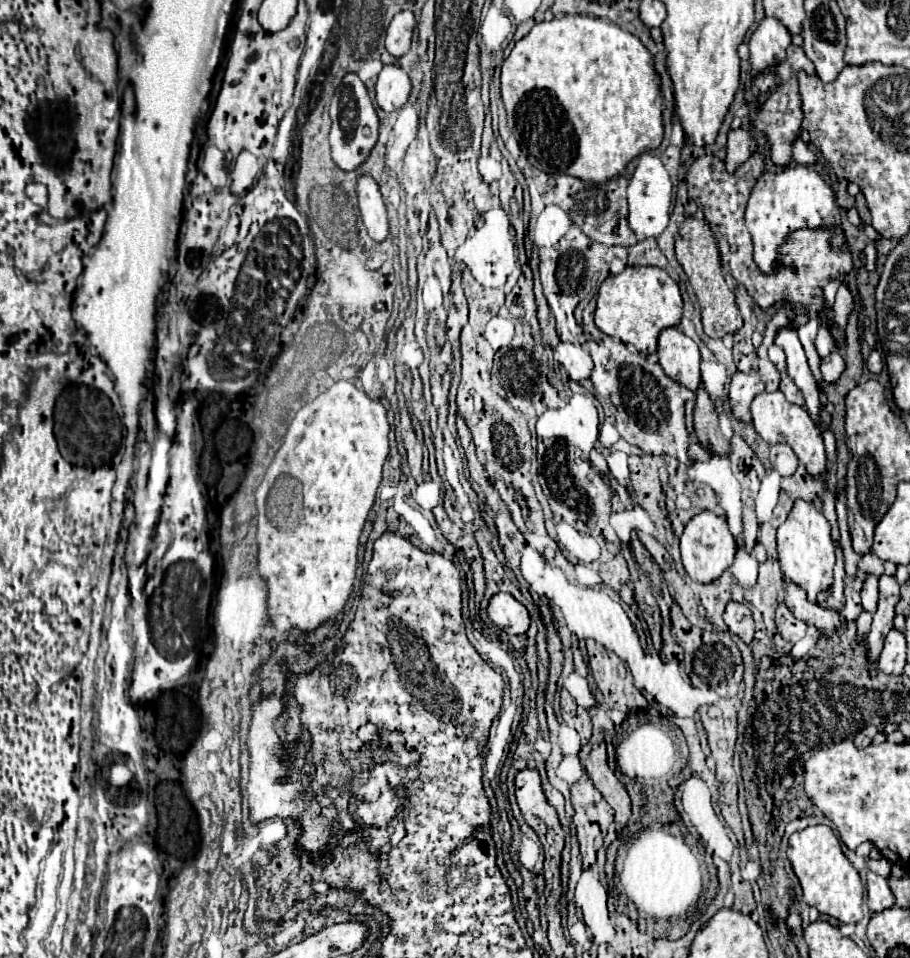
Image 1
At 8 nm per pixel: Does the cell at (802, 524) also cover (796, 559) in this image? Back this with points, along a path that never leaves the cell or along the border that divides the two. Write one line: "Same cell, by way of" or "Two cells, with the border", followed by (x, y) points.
Same cell, by way of (797, 542)

